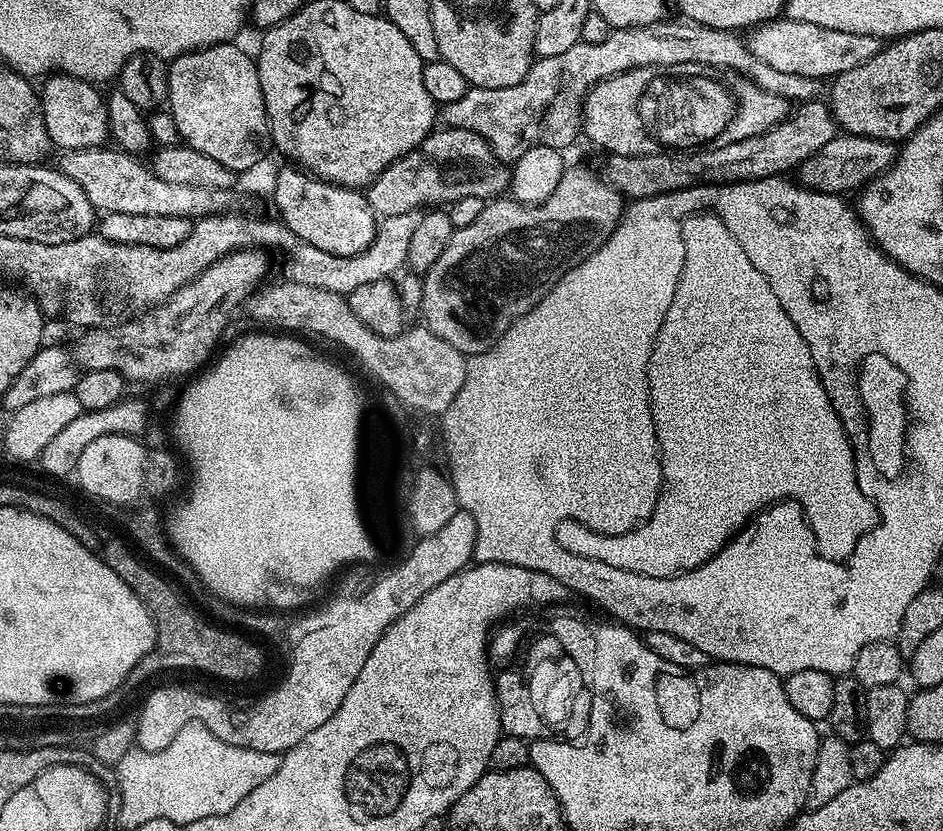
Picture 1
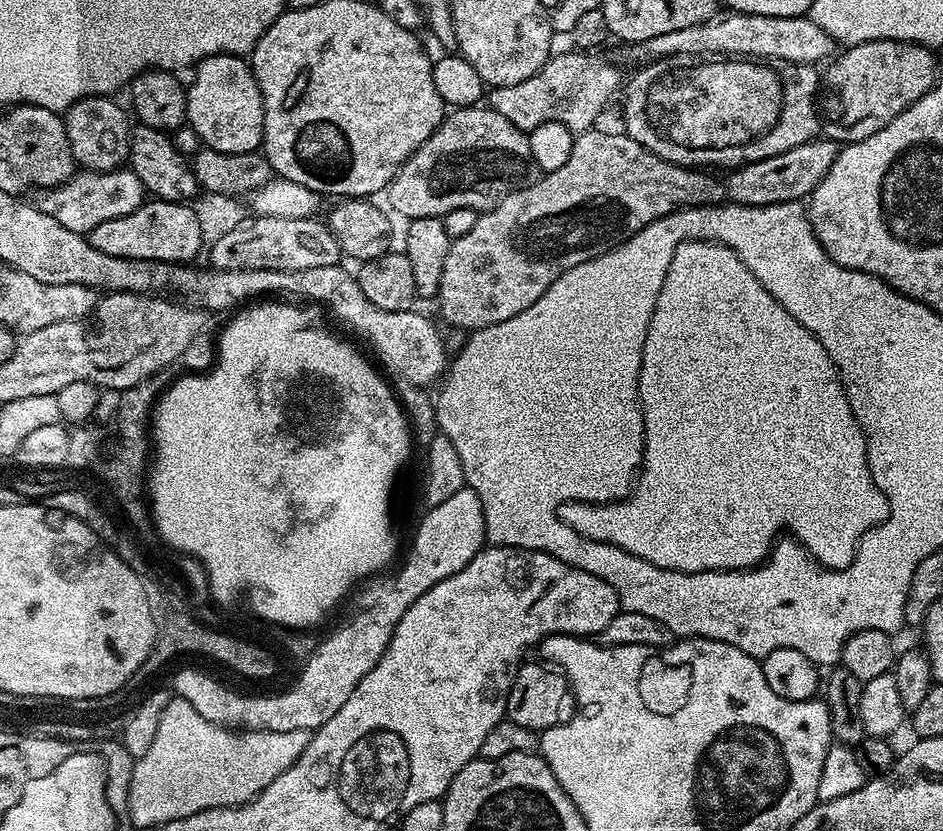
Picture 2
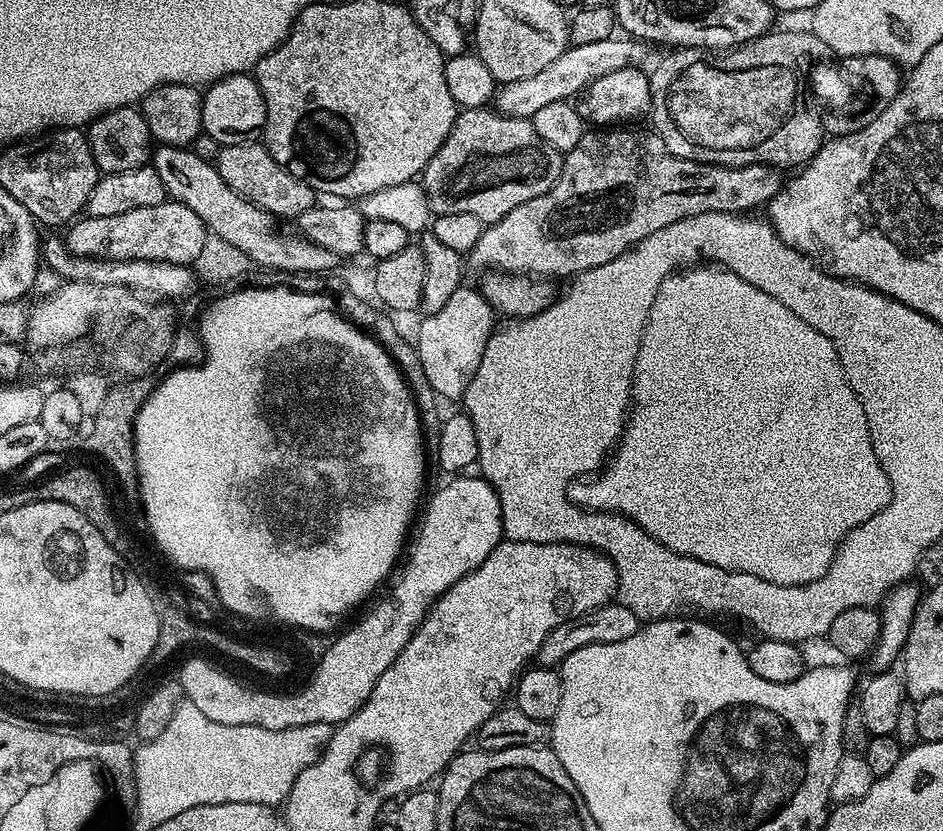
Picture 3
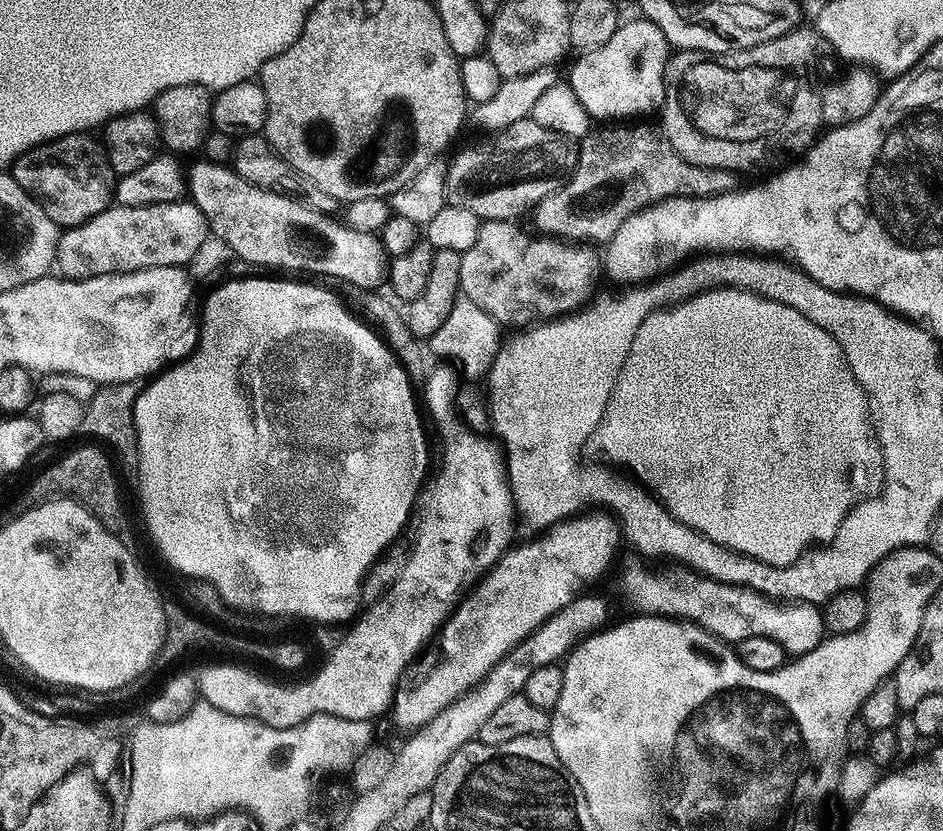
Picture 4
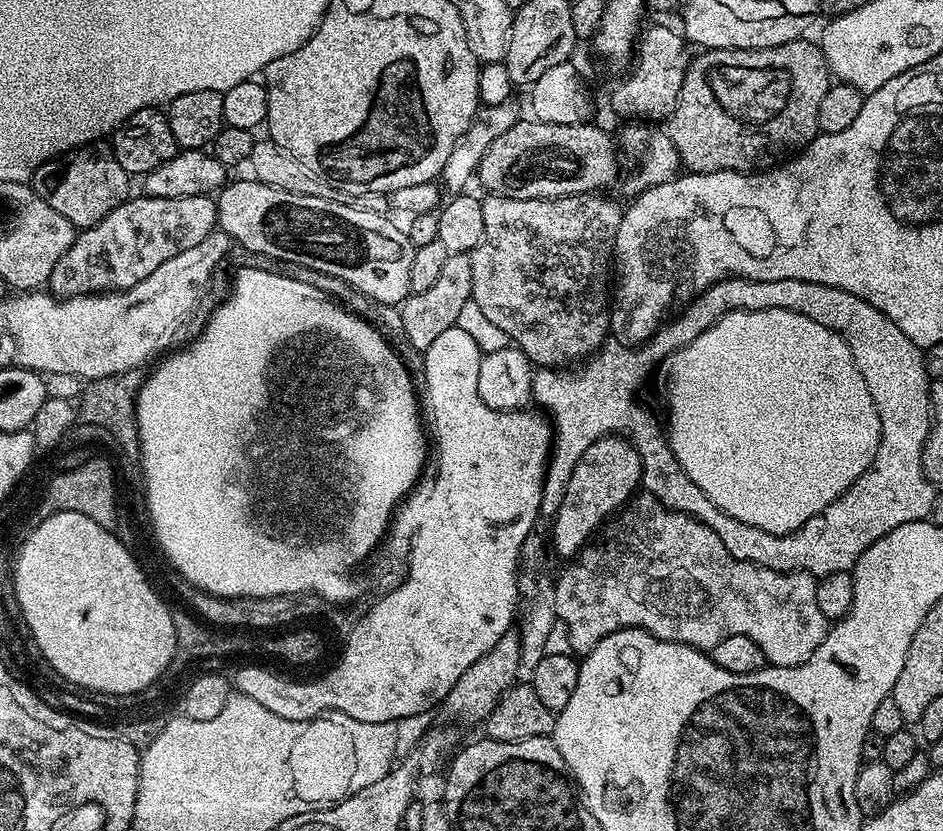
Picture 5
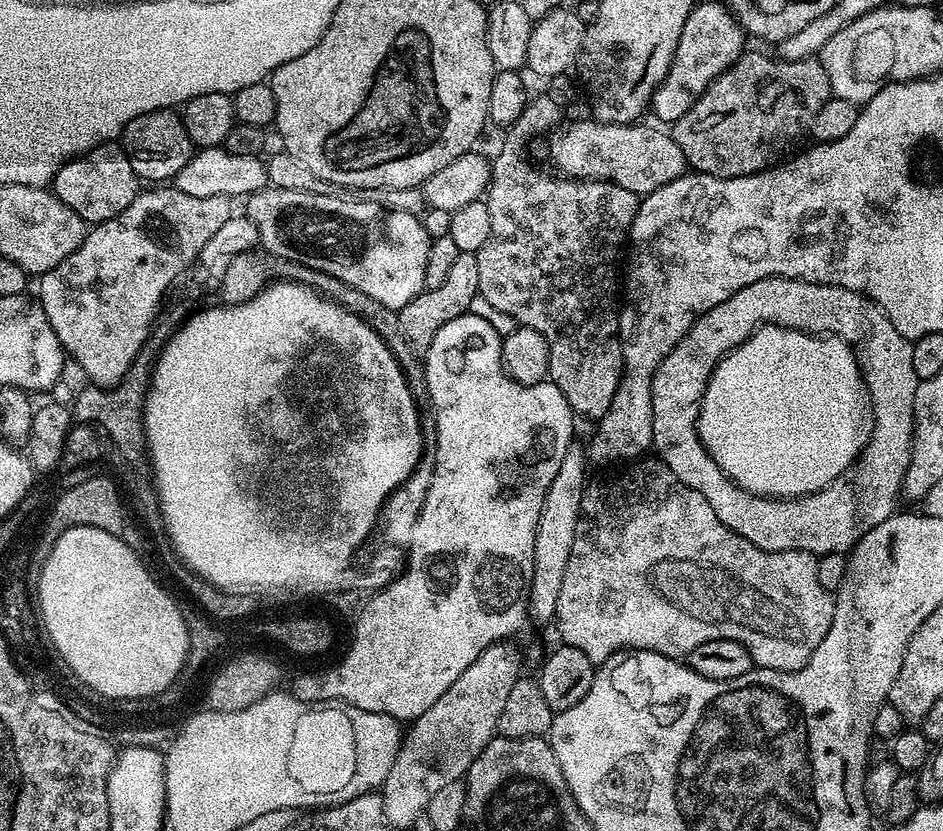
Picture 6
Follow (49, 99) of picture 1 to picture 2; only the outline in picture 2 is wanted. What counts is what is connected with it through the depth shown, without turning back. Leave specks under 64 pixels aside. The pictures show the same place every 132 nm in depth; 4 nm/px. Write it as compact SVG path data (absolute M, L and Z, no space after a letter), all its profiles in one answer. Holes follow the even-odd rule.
M85 96L63 113L66 138L70 138L70 150L74 150L74 158L81 169L114 172L128 159L133 125L128 124L126 108L124 113L123 106L112 100L115 99L108 96Z

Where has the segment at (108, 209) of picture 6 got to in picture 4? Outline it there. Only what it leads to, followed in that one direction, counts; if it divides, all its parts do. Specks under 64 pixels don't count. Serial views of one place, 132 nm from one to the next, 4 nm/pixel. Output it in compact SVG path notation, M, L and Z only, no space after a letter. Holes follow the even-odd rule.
M75 132L57 140L48 140L19 156L10 175L46 210L61 229L73 228L113 207L117 174L110 166L104 145L92 134Z

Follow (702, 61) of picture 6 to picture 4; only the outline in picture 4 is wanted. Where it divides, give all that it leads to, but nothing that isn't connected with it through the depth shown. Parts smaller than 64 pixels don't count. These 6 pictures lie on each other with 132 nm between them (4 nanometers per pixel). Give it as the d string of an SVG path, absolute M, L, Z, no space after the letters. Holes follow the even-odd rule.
M625 19L604 45L578 56L566 80L593 121L644 118L647 112L655 113L664 107L664 72L668 68L670 45L654 22Z

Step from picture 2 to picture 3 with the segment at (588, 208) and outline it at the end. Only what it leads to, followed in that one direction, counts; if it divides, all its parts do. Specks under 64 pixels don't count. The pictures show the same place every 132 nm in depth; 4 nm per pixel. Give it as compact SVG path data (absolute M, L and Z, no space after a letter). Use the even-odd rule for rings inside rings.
M627 127L585 131L578 146L566 153L562 174L549 192L530 198L530 202L522 202L522 206L514 206L510 214L485 227L482 238L478 238L471 250L471 267L473 264L476 268L486 268L484 270L499 269L509 274L531 274L536 278L572 278L618 258L650 234L682 218L703 212L748 214L758 207L761 209L780 193L781 173L775 167L751 164L727 168L721 164L699 164L697 160L674 155L654 130L627 132L624 128Z

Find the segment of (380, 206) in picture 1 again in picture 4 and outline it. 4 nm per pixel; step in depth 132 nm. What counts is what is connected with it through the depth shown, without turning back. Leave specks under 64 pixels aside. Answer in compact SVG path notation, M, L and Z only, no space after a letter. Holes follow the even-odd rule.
M531 118L514 122L514 126L506 126L501 132L485 135L484 140L464 148L448 163L446 178L447 203L462 206L478 214L481 221L516 220L524 211L535 209L541 200L545 200L552 192L557 192L560 185L576 169L578 148L569 137L558 134L554 130L546 130L546 126L538 126Z

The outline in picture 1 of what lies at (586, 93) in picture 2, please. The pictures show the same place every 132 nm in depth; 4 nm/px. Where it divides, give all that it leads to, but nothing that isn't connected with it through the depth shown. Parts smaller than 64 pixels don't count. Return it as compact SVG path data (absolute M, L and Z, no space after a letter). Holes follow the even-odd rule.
M570 46L570 49L564 50L560 55L544 56L535 59L528 72L525 74L522 83L516 83L514 86L510 87L469 87L469 90L462 98L456 99L454 102L441 107L440 118L445 125L457 126L459 128L470 129L471 132L478 132L484 140L489 142L496 156L505 162L516 161L526 150L532 149L536 145L546 145L551 148L566 150L566 147L573 142L574 137L579 137L582 130L582 99L585 92L580 89L580 84L584 84L584 80L586 80L586 76L574 76L574 46Z

